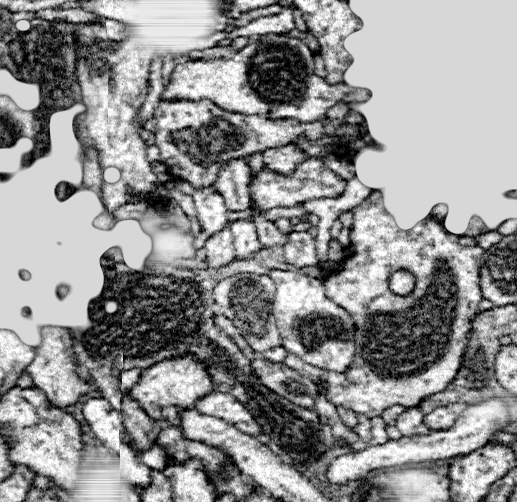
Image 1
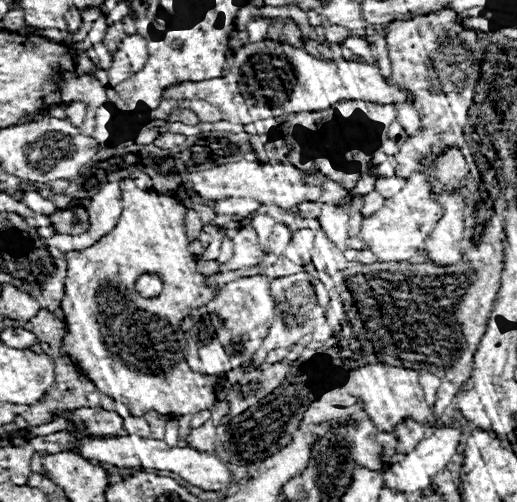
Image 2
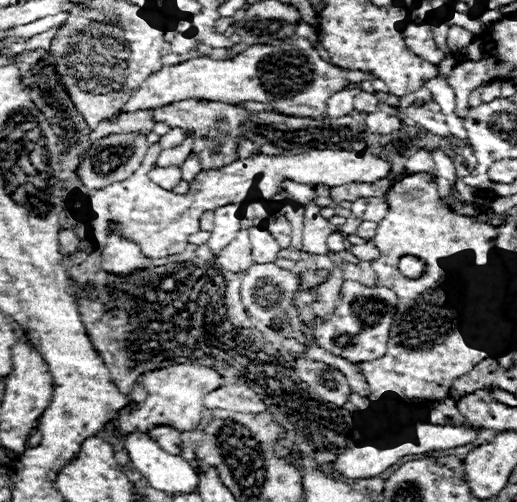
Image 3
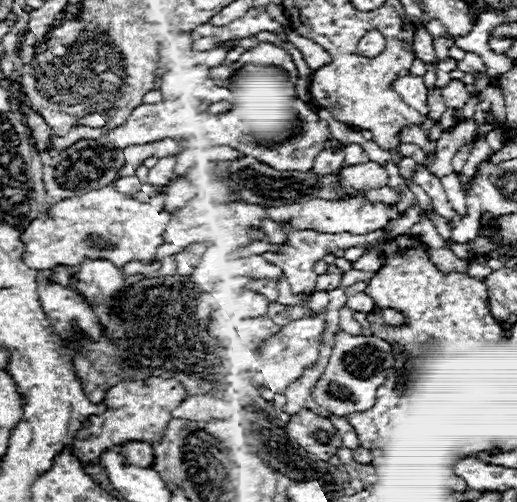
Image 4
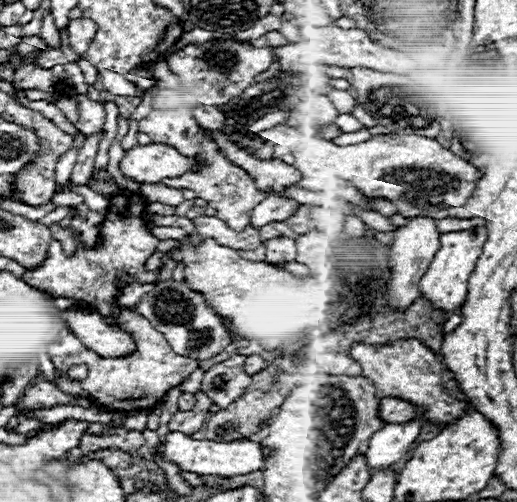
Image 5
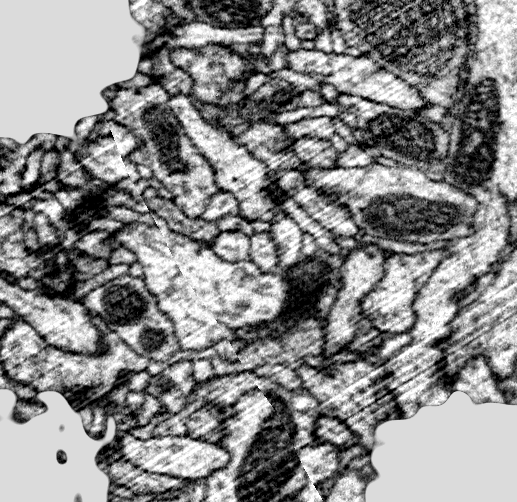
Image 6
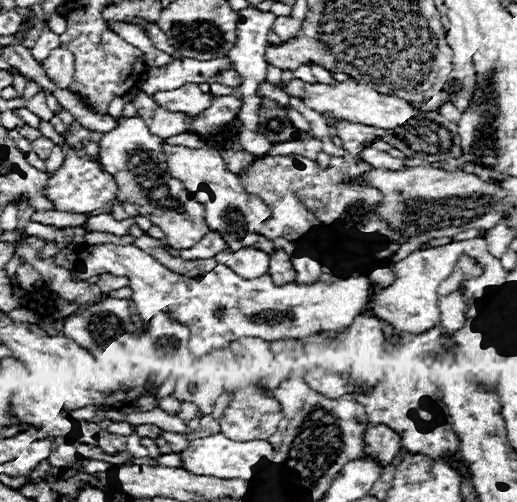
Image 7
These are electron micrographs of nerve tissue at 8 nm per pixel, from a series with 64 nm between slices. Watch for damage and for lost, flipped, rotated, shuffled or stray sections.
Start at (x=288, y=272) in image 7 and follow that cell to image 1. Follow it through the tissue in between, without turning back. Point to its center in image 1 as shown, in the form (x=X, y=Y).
(x=219, y=250)

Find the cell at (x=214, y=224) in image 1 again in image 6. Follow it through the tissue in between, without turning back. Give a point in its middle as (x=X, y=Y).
(x=288, y=236)

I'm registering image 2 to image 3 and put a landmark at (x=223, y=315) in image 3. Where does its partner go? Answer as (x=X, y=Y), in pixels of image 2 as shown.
(x=345, y=321)

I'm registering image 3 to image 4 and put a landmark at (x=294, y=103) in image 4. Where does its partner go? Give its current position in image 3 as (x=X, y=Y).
(x=302, y=51)

